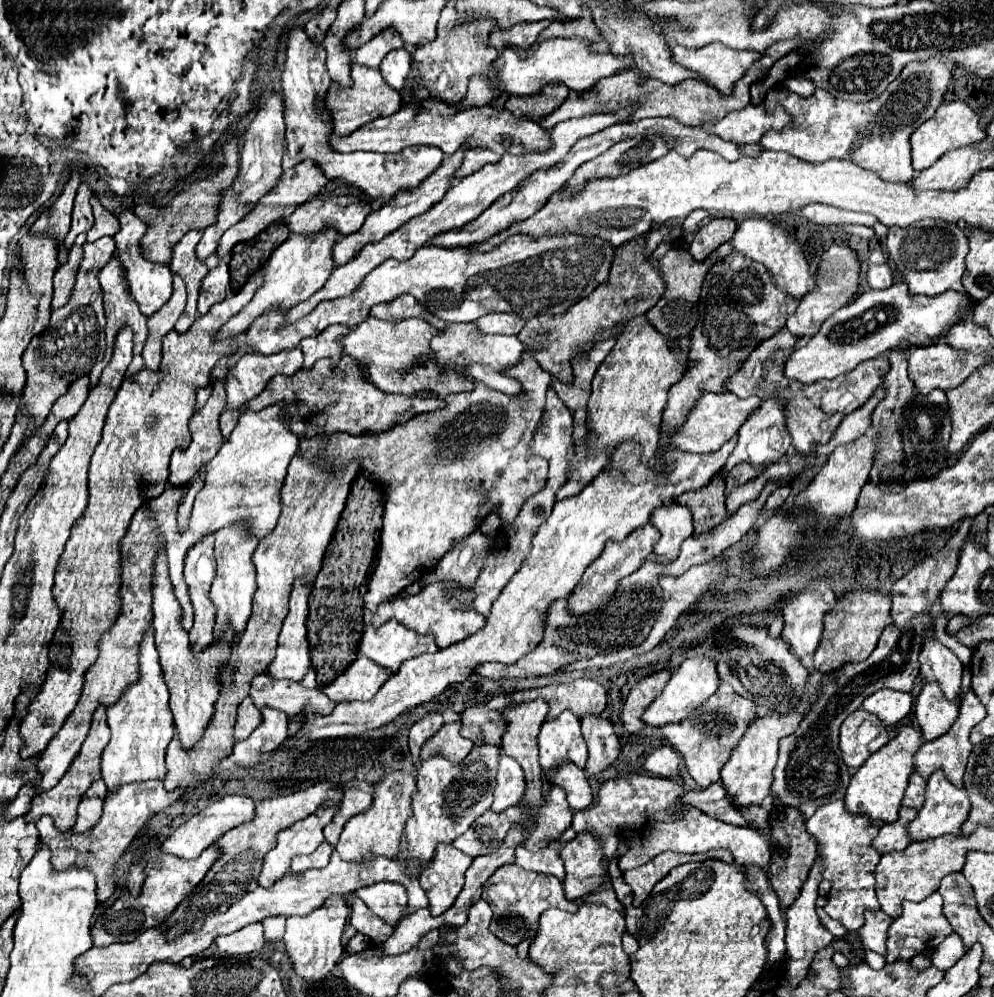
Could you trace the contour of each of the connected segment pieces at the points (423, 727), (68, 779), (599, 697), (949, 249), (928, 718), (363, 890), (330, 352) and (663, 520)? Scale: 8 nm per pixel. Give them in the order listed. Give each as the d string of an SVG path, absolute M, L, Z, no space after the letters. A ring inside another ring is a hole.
M428 711L420 721L416 721L416 723L410 727L408 743L410 743L410 753L412 753L412 759L414 759L416 767L420 765L418 753L420 753L422 743L424 743L428 737L432 737L432 735L440 729L442 723L444 723L444 719L442 719L442 715L440 715L438 711Z
M98 705L96 709L96 715L92 717L92 725L90 725L90 731L88 731L88 737L80 749L80 753L76 755L76 759L72 761L72 767L68 767L68 773L58 781L58 785L54 789L48 789L44 793L38 793L34 799L32 799L32 807L26 815L26 819L40 819L40 815L52 815L54 817L54 823L58 829L72 829L74 821L76 821L76 807L80 803L80 797L82 793L90 787L90 783L94 779L100 779L100 755L104 751L104 747L108 745L110 741L110 729L106 725L106 707L104 705Z
M578 677L570 683L552 683L538 689L516 691L512 695L512 705L522 701L532 701L544 697L550 705L548 717L558 717L564 709L574 711L578 717L586 713L602 713L606 707L606 689L596 679Z
M924 219L910 227L892 227L886 239L886 249L890 261L904 273L904 281L910 293L920 295L940 295L948 289L964 293L962 275L964 275L964 257L968 253L968 237L958 225L950 225L944 221Z
M968 667L964 669L960 697L956 697L956 701L948 701L944 697L944 693L940 693L940 685L936 685L936 683L924 685L924 689L918 695L916 709L914 709L914 715L922 729L924 741L932 741L950 729L950 725L956 719L958 705L960 705L964 693L968 693L968 691L970 691L970 669Z
M376 883L370 887L360 887L356 895L364 899L368 907L378 917L386 919L386 923L390 923L392 927L402 919L404 907L408 903L406 889L398 883Z
M330 325L314 339L304 339L300 343L300 347L304 351L304 367L312 367L322 357L330 357L332 365L336 367L342 357L342 349L340 349L336 337L344 335L348 331L350 331L350 327L346 327L346 325Z
M670 503L652 511L650 523L660 531L660 539L654 545L654 553L674 561L678 557L680 545L692 535L692 513L688 507Z

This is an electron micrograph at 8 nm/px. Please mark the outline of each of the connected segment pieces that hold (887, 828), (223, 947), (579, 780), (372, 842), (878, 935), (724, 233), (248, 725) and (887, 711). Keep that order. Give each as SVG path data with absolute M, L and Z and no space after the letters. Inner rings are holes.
M900 809L900 819L894 823L884 823L880 827L878 837L872 841L872 845L878 849L880 855L890 853L890 851L902 851L908 847L908 843L912 843L912 839L908 837L908 825L910 821L916 817L918 809Z
M252 923L252 925L246 925L244 929L240 929L240 931L232 933L232 935L216 937L214 943L218 945L220 951L230 953L230 955L254 953L254 951L262 949L262 945L264 945L262 923Z
M570 761L560 763L558 767L550 769L546 775L550 783L556 783L566 791L566 799L572 811L586 809L592 803L592 789L588 785L584 771L572 765Z
M390 771L386 777L372 785L372 805L364 813L358 813L352 817L340 835L340 841L336 845L338 853L346 861L360 861L366 855L386 855L394 857L400 847L400 835L404 831L404 825L408 817L412 815L410 809L410 797L416 793L416 781L414 775L408 771Z
M866 911L864 919L866 919L864 925L856 931L858 941L862 943L862 947L884 955L886 953L886 931L892 923L892 917L888 917L882 911Z
M710 219L704 227L698 229L690 253L696 261L704 261L714 249L718 249L722 243L730 241L736 231L734 219Z
M246 697L238 705L238 721L234 727L234 737L236 739L246 739L260 723L260 709L252 705L252 699Z
M880 689L876 693L872 693L862 707L876 715L882 723L886 725L894 725L900 719L904 719L910 709L912 709L912 695L910 693L902 693L902 691L890 691L890 689Z

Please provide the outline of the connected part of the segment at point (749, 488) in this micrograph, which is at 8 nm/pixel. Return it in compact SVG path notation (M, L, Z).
M754 477L752 481L744 483L744 485L738 485L736 489L732 489L732 493L726 497L726 507L728 507L728 513L736 513L740 505L744 503L750 503L754 501L756 497L760 497L764 485L768 483L770 479L764 479L764 477Z

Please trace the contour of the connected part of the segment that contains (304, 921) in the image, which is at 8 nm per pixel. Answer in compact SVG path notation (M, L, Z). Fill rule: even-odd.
M332 895L324 901L322 907L314 909L308 915L292 915L286 919L286 933L284 933L284 945L290 955L290 961L300 977L306 981L320 981L324 979L330 969L338 963L342 955L342 933L344 925L348 921L348 901L344 895Z

